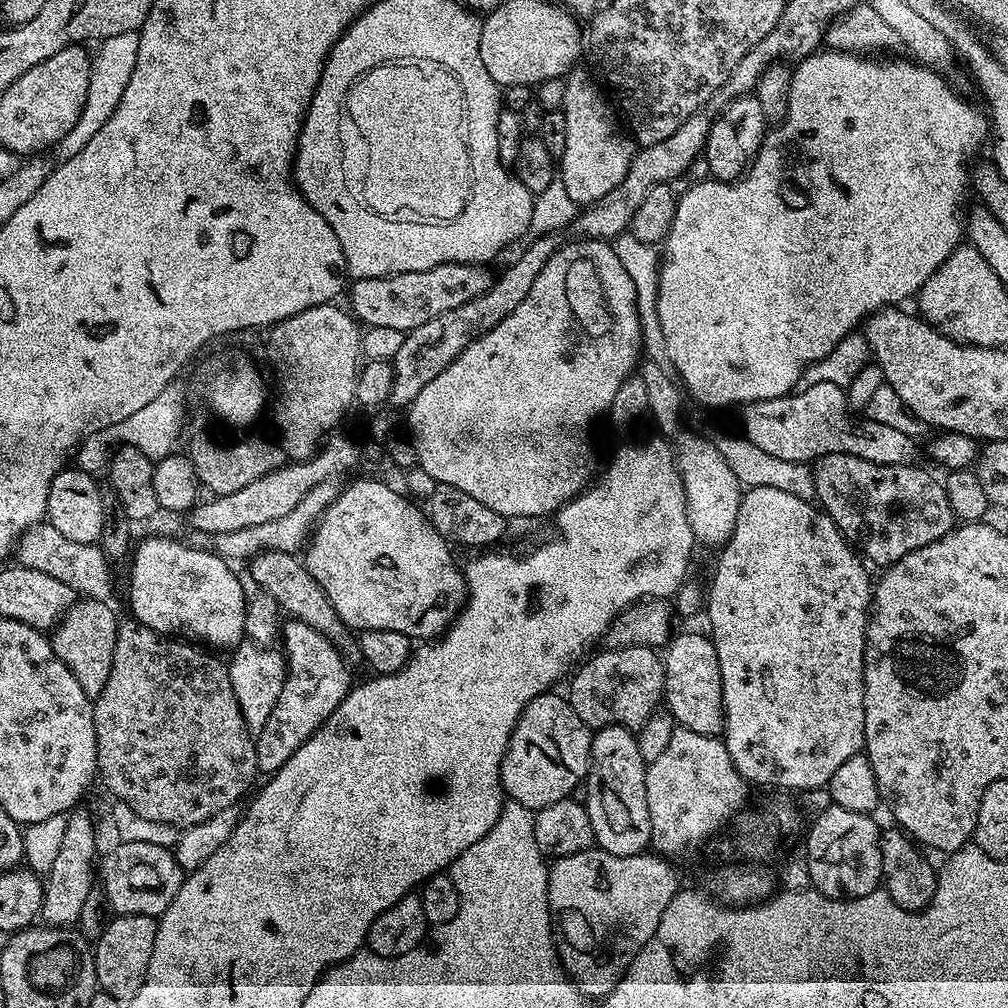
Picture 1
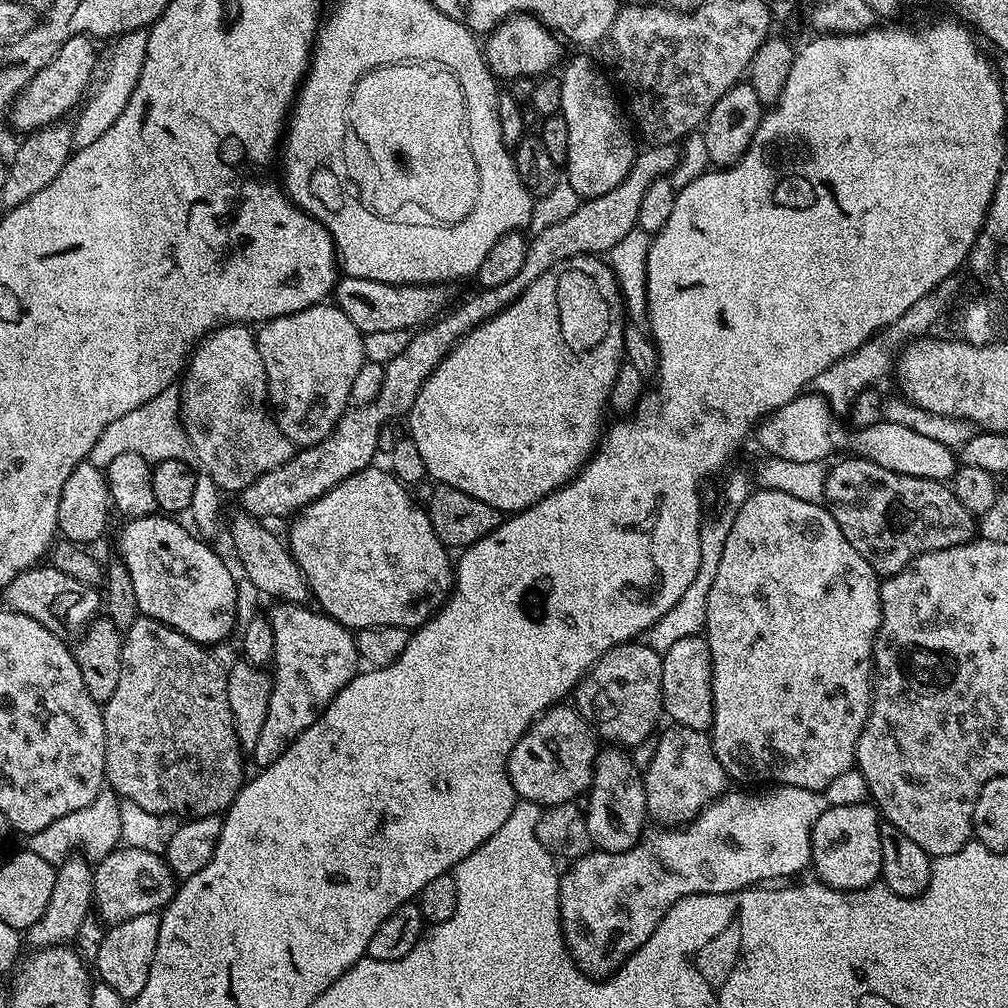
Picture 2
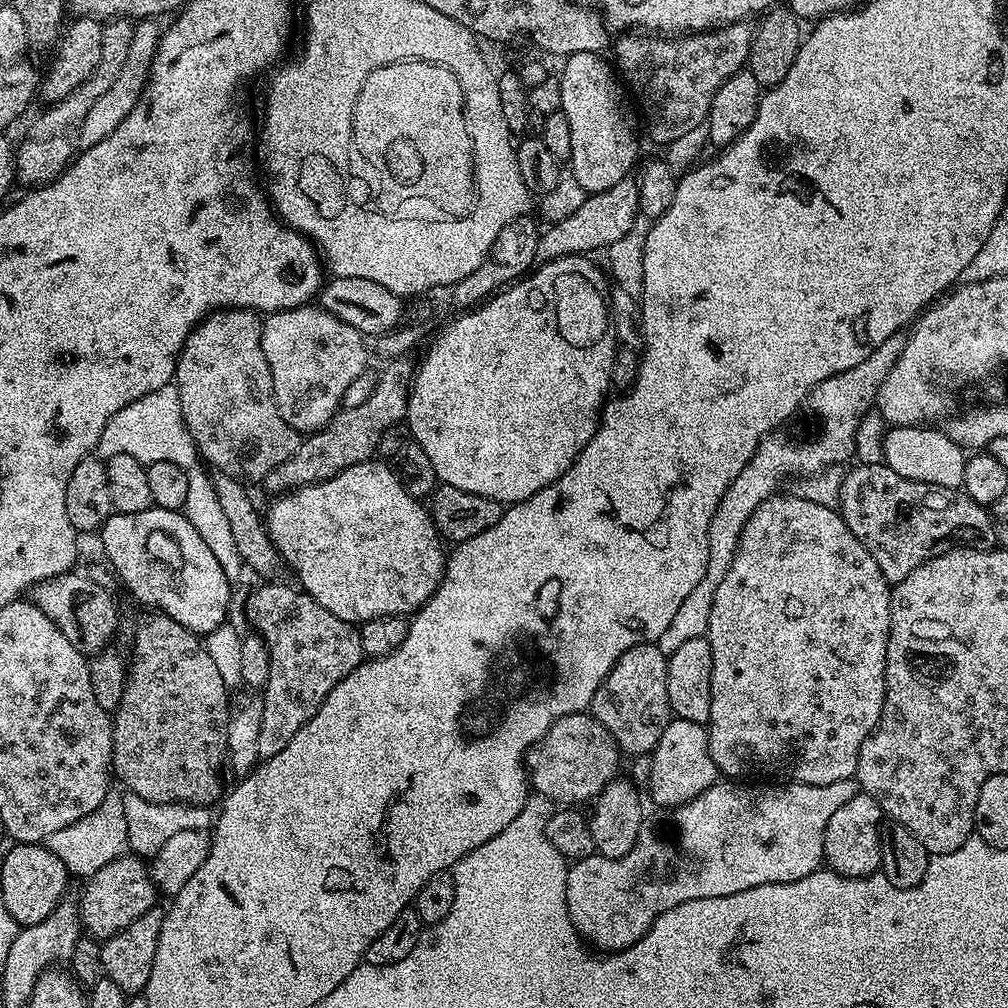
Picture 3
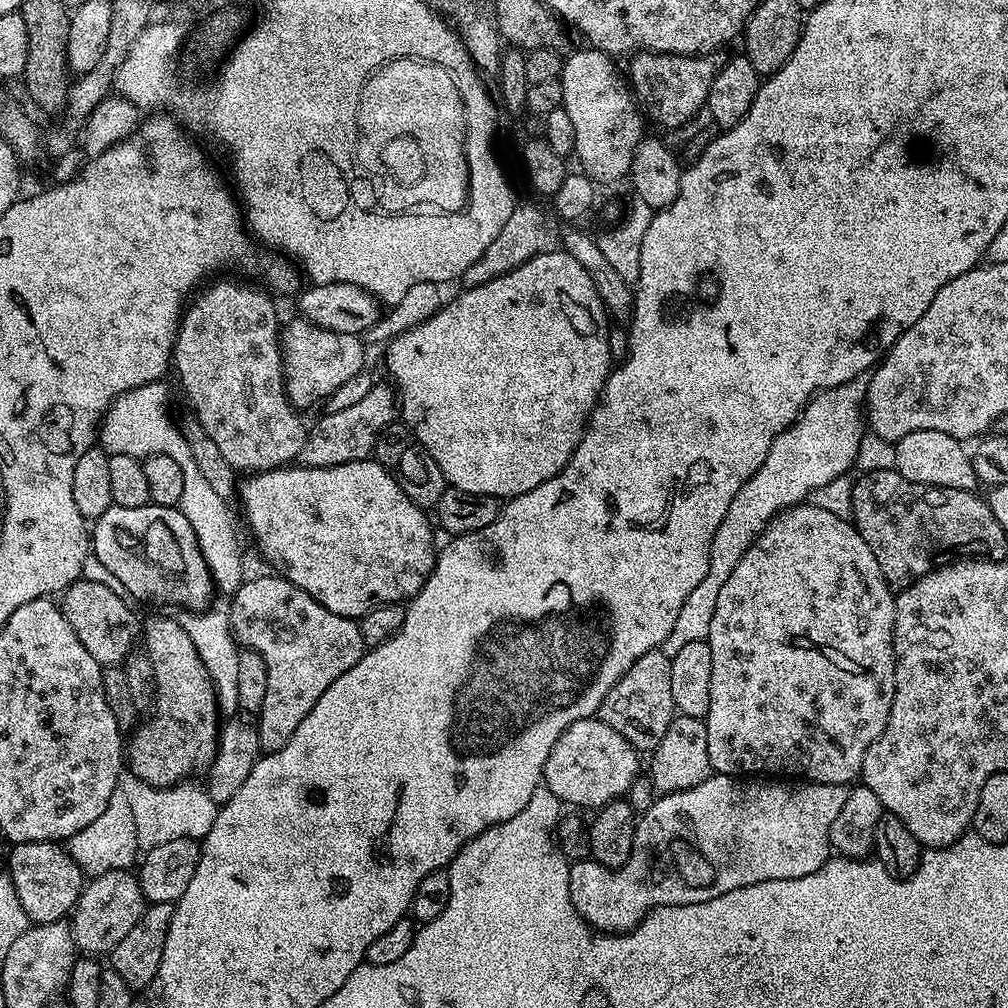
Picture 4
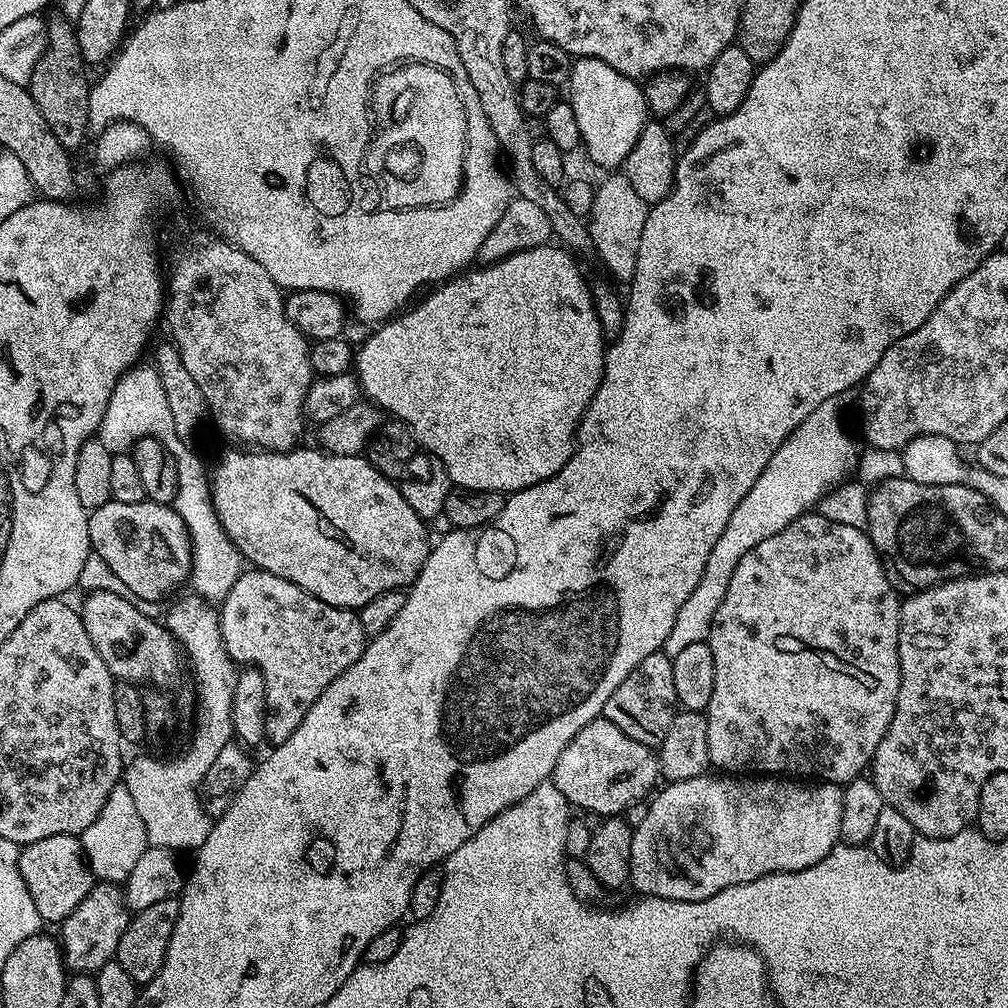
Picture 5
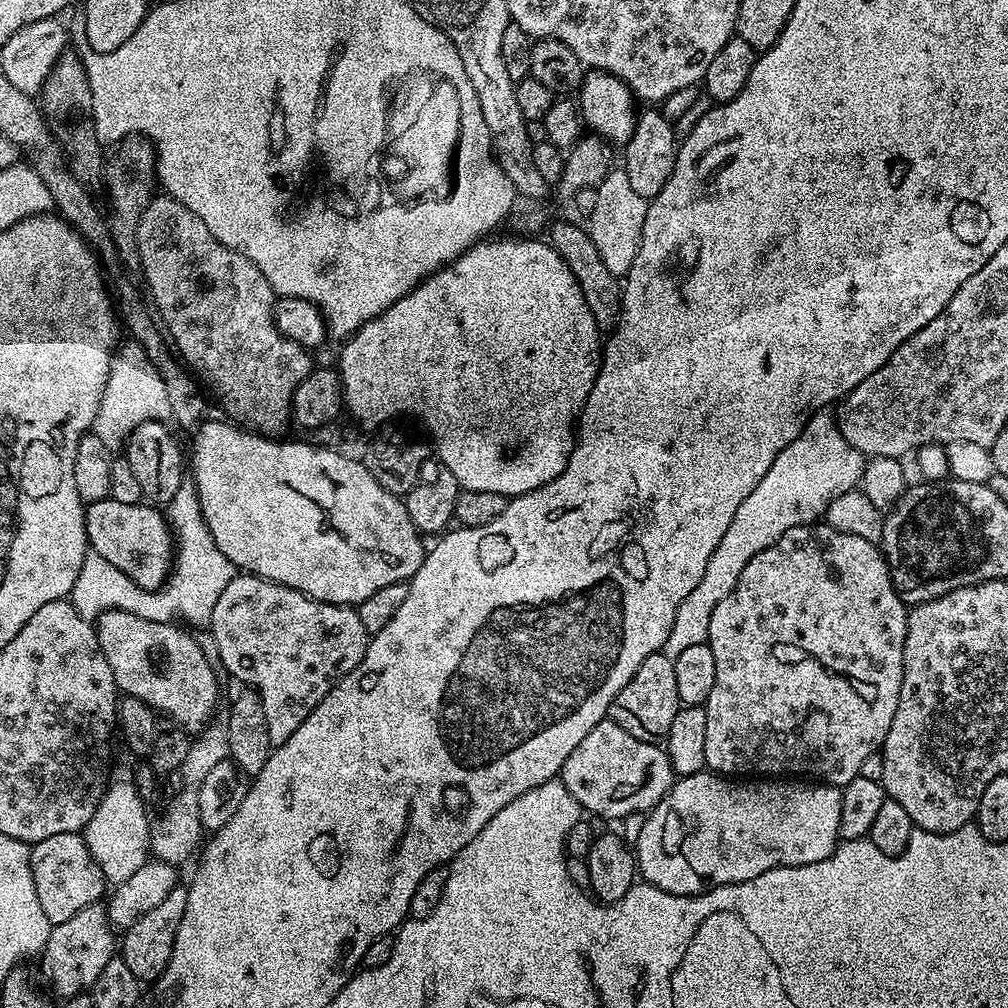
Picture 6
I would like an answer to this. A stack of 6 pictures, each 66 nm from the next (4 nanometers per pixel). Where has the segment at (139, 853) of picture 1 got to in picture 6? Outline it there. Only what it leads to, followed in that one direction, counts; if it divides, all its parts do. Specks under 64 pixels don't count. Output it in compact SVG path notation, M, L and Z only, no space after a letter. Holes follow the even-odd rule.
M97 902L78 910L74 918L53 924L48 941L40 960L40 972L48 979L48 984L60 998L87 993L106 962L114 959L118 952L118 936L108 922L108 910L103 903ZM116 935L116 936L115 936Z

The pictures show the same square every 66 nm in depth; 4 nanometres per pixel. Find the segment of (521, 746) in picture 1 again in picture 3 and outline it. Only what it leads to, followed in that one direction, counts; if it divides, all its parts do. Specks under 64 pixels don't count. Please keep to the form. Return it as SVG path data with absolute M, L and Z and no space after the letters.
M587 711L575 712L569 716L559 716L550 730L540 741L532 745L526 757L526 771L530 788L535 795L544 796L560 806L580 806L583 800L595 801L607 784L617 779L622 753L616 740Z

